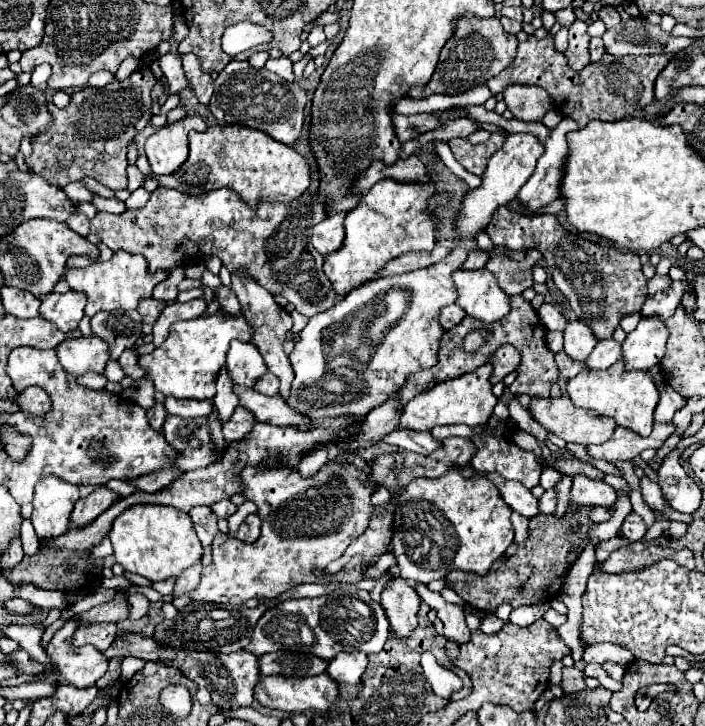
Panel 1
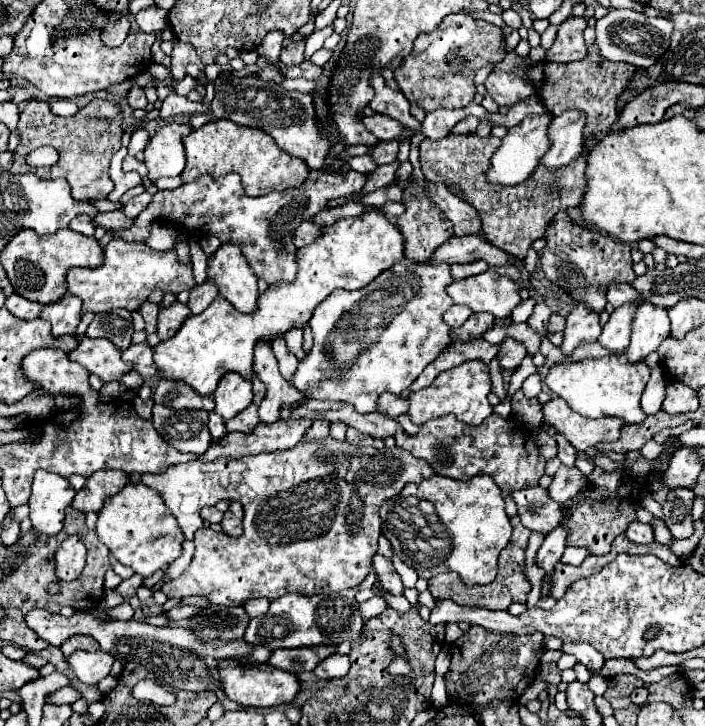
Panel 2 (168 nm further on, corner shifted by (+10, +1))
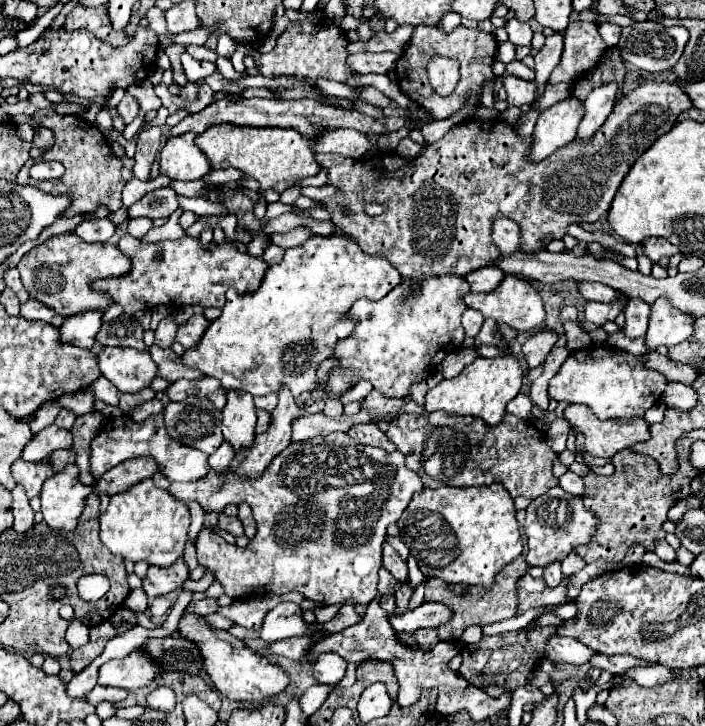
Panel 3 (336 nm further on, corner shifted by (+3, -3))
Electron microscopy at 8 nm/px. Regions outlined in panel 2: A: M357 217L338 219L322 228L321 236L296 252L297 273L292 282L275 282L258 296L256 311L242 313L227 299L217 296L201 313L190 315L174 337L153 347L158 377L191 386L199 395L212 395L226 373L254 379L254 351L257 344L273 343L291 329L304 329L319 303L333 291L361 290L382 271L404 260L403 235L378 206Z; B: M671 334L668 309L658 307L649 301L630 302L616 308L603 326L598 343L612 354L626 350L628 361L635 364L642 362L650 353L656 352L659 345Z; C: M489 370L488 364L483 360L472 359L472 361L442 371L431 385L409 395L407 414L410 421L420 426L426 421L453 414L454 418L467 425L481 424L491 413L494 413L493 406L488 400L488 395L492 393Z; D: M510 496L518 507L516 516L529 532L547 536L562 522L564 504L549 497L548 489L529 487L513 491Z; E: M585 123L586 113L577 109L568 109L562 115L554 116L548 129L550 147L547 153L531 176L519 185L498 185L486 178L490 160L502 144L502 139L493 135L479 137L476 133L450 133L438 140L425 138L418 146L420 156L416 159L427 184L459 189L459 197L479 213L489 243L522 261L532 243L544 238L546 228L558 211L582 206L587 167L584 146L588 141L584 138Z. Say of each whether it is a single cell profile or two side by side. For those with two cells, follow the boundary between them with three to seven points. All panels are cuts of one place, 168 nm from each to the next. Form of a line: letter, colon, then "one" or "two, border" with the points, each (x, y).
A: one
B: two, border (640, 302), (632, 318), (629, 342), (625, 347), (626, 349)
C: one
D: one
E: two, border (583, 154), (579, 154), (572, 161), (555, 169), (549, 169), (539, 164)

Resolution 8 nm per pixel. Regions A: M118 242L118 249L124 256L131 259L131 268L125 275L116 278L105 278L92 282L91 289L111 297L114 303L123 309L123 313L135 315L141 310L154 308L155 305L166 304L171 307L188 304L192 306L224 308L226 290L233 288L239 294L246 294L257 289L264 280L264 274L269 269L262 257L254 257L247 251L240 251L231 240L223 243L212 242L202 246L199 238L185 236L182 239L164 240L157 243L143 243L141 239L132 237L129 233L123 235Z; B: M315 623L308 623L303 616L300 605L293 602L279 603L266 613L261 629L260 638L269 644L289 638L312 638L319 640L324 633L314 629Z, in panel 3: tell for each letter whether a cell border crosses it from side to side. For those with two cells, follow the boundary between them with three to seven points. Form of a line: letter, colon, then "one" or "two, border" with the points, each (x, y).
A: one
B: one

